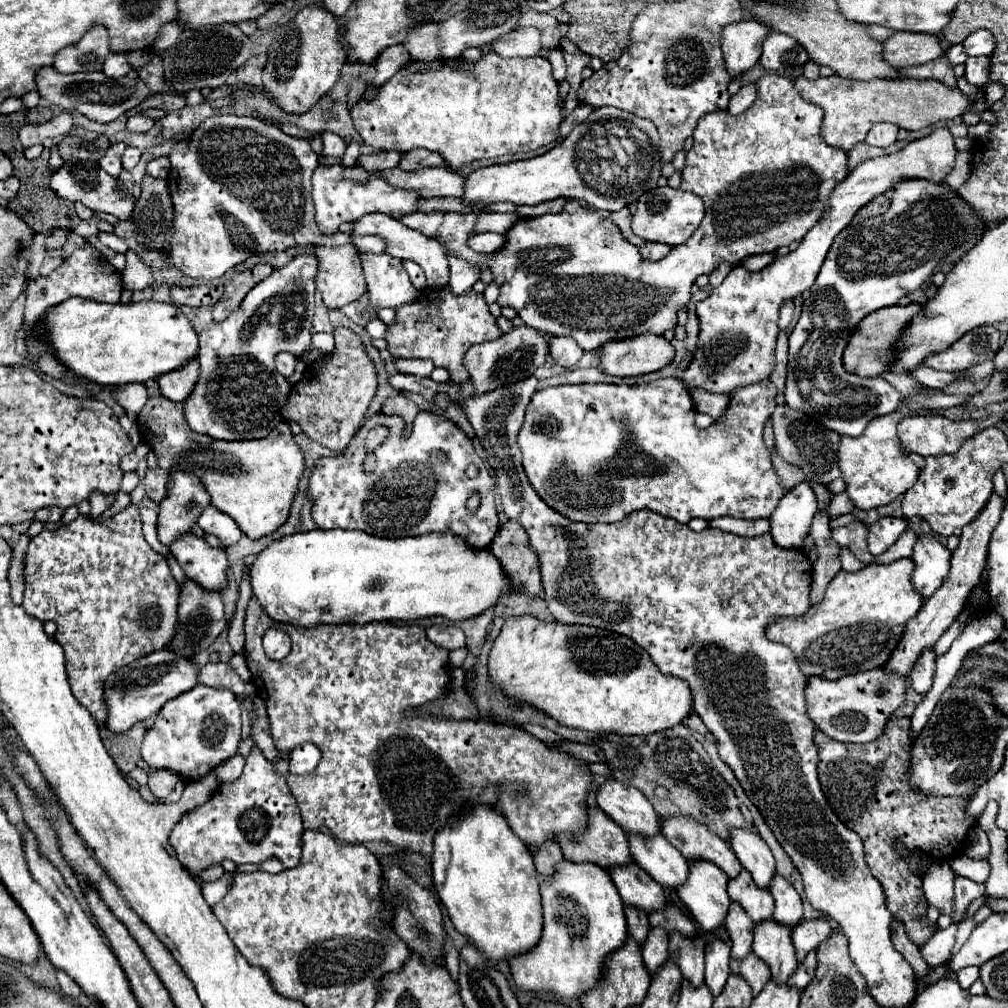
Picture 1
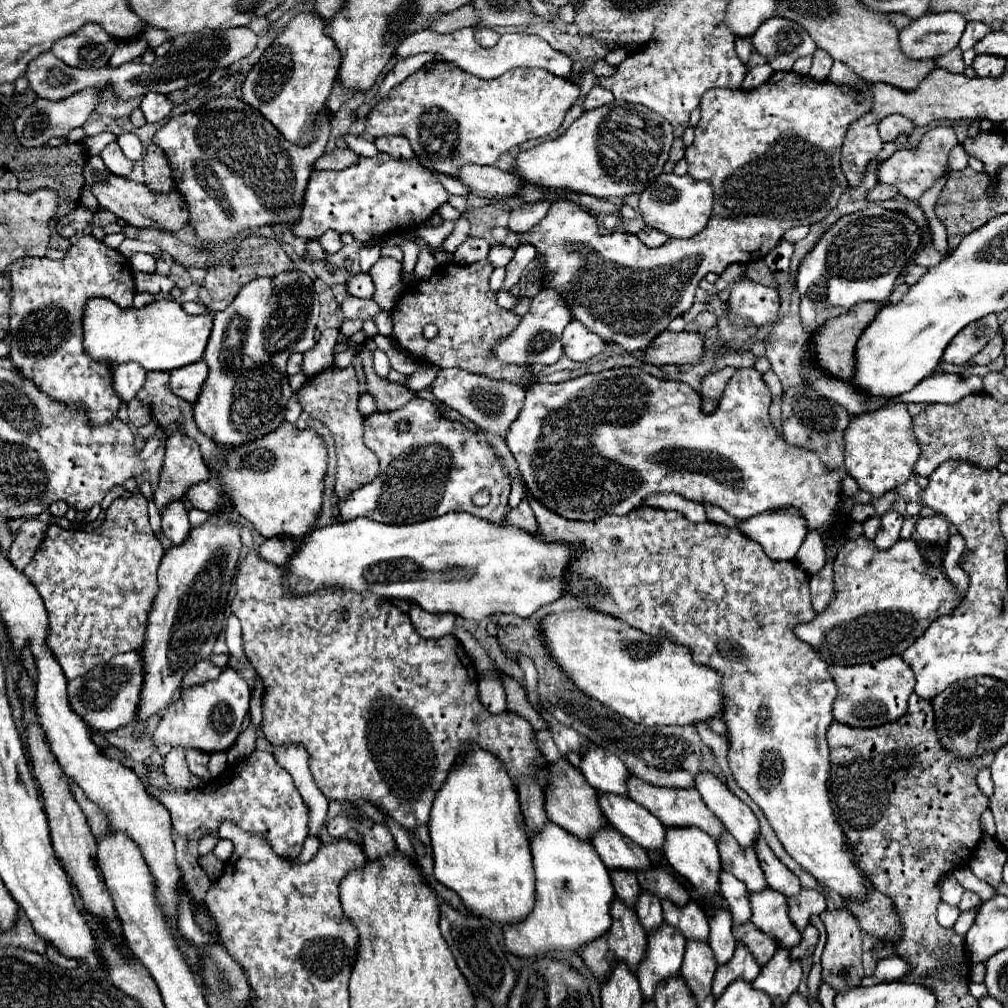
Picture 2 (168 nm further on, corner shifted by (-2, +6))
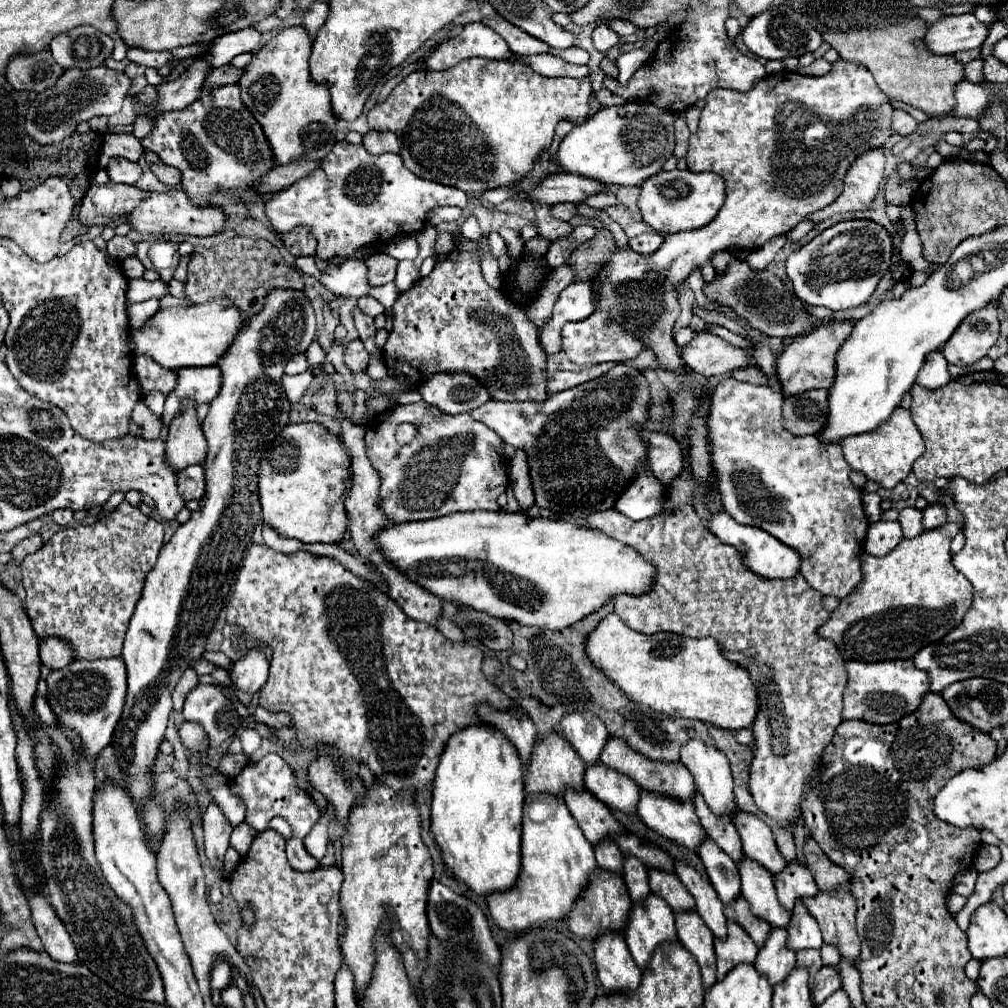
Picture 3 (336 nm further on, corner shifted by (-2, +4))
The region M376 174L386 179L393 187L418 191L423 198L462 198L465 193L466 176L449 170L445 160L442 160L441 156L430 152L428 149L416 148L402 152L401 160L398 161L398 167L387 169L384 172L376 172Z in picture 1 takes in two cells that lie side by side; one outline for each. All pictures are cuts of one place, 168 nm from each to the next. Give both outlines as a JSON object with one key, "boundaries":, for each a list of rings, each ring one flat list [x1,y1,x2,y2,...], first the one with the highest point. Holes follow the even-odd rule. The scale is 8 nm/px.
{"boundaries":[[[416,148,402,152,401,160,398,161,398,168,403,171,418,171,424,168,445,167,445,160,428,149]],[[398,167,376,172,377,176,386,179,393,187,418,191,423,198,464,196,466,176,455,173,445,167,403,171]]]}

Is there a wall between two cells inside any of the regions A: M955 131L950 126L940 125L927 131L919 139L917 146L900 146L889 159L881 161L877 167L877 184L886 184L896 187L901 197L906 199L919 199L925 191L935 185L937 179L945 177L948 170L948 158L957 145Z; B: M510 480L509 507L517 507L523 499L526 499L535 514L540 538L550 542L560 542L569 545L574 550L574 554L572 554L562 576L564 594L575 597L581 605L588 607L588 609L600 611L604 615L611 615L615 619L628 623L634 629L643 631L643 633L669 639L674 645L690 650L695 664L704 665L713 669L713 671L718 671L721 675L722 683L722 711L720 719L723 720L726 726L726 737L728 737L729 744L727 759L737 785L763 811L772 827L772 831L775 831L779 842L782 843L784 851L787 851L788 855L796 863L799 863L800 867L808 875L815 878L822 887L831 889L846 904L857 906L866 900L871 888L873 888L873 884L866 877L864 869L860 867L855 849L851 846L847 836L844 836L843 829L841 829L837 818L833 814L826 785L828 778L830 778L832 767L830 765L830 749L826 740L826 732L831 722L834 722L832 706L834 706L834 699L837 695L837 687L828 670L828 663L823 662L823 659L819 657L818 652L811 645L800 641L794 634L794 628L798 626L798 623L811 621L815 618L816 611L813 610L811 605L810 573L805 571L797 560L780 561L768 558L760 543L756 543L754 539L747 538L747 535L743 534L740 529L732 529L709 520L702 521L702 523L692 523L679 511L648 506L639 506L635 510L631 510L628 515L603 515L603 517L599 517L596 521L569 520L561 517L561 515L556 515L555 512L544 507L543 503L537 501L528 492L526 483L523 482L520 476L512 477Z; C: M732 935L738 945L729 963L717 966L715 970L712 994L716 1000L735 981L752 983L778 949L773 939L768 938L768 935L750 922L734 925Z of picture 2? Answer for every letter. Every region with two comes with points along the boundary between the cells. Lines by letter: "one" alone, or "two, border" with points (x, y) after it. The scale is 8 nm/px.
A: one
B: one
C: two, border (738, 944), (741, 943), (761, 967)

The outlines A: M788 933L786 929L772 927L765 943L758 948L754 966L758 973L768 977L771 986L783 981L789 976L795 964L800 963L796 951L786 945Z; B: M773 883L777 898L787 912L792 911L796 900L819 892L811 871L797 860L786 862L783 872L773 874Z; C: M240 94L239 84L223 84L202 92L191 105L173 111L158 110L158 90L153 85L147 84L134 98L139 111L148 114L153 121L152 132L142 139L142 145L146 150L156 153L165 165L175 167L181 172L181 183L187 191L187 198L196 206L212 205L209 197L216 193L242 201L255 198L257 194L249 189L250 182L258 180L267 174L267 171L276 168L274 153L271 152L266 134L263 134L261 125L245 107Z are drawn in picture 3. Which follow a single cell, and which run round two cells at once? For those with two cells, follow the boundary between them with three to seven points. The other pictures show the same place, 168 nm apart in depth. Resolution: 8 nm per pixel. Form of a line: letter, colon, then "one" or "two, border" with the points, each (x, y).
A: one
B: one
C: one

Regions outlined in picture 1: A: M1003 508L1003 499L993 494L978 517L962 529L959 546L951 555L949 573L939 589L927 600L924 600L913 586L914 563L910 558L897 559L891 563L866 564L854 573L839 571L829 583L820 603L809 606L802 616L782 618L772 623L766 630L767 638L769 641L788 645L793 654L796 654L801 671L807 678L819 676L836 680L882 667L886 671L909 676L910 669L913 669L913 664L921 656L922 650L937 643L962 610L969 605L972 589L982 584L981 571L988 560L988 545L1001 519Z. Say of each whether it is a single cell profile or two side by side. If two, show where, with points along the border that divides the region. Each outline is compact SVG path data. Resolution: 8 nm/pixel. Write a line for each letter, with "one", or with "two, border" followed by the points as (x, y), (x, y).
A: two, border (924, 600), (916, 615), (904, 626), (903, 636), (883, 667)

